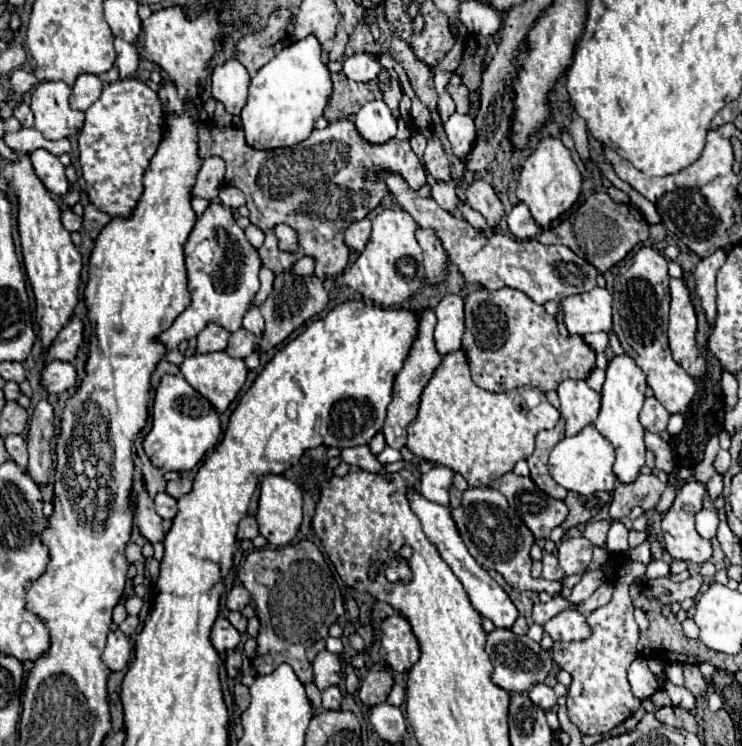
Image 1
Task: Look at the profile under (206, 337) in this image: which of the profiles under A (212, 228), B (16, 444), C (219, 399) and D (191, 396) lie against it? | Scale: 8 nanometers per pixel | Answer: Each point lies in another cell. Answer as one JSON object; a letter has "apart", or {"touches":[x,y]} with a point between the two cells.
{"A":{"touches":[217,325]},"B":"apart","C":{"touches":[211,351]},"D":"apart"}

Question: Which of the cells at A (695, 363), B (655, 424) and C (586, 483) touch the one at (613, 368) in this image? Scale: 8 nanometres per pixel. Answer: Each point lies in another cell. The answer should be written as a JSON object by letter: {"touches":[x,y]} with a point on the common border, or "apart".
{"A":"apart","B":{"touches":[639,414]},"C":{"touches":[611,445]}}

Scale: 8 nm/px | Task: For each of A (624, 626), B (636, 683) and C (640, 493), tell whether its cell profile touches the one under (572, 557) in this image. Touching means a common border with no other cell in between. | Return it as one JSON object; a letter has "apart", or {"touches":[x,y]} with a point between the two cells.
{"A":"apart","B":"apart","C":"apart"}

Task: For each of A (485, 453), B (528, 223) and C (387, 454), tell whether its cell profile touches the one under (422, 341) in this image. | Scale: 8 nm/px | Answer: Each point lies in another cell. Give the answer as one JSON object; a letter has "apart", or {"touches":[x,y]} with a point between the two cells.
{"A":{"touches":[419,400]},"B":"apart","C":{"touches":[393,447]}}

